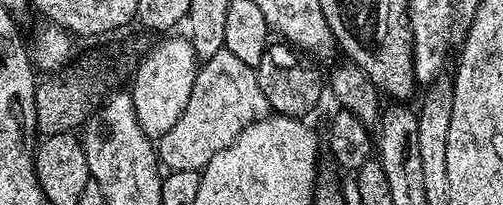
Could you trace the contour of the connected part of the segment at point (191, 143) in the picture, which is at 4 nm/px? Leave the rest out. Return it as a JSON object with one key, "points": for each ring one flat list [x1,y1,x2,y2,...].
{"points":[[224,49,199,66,198,76,192,85,192,97,188,97,188,105,184,105,180,121,176,121,176,125,157,140,159,164,167,172,201,172,208,161,220,153,220,149,228,149,228,145,236,141,244,128,270,114,270,106,260,89,257,70]]}

